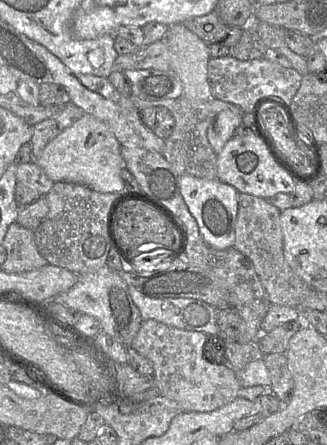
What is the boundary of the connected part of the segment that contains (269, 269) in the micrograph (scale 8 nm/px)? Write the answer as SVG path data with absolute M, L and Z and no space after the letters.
M239 193L233 247L250 259L271 304L300 309L301 300L311 287L291 269L285 260L283 235L279 222L280 212L267 199Z

